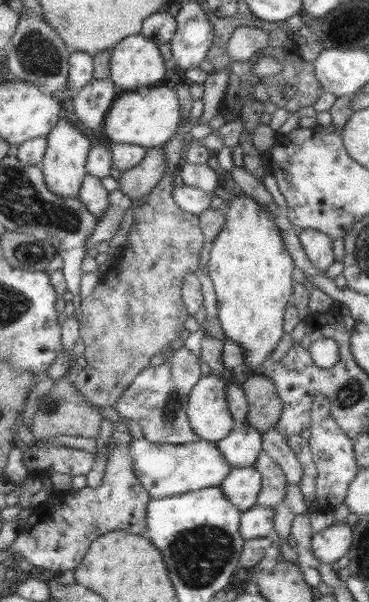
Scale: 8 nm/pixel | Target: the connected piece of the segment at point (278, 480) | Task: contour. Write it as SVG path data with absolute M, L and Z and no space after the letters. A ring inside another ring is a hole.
M264 451L253 466L262 475L262 490L255 506L275 508L276 505L282 504L287 480L281 468Z

